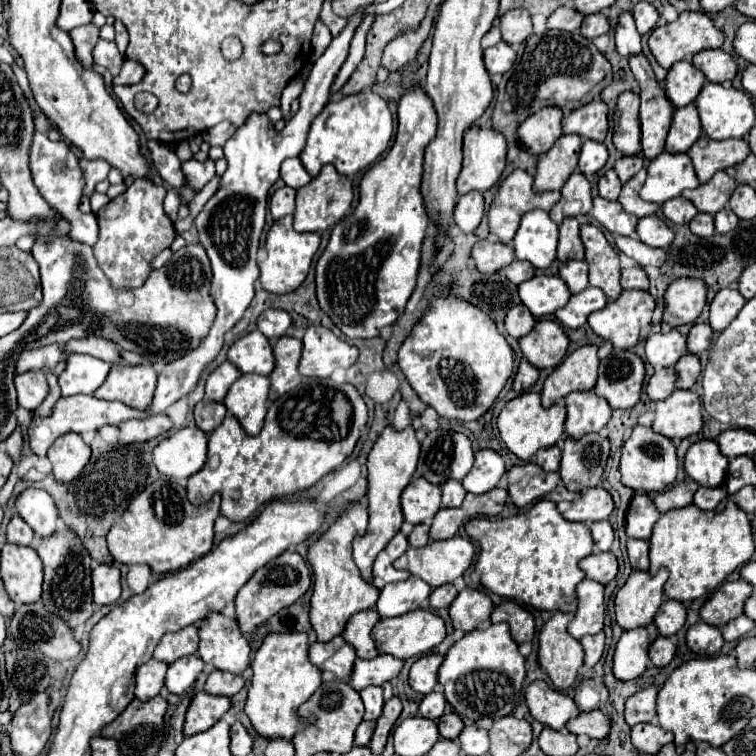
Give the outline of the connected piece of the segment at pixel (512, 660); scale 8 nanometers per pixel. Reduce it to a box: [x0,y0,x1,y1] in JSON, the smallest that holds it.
[439,622,525,722]

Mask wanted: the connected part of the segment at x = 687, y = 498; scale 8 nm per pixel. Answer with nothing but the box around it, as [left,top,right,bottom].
[653,480,699,512]

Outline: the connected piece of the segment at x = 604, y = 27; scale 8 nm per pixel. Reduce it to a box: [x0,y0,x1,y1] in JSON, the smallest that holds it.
[581,14,609,38]

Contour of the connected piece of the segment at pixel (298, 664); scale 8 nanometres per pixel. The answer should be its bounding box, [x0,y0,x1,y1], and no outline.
[245,632,321,740]

